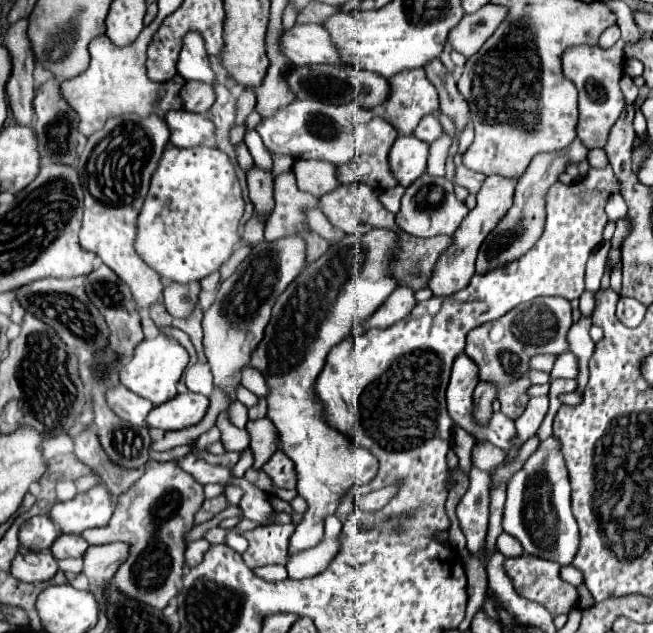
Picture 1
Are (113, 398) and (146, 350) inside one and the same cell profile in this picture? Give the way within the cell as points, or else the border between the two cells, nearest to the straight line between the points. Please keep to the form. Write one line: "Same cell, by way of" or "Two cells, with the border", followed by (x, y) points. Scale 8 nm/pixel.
Two cells, with the border (121, 385), (129, 388), (134, 394), (151, 400), (155, 405)

